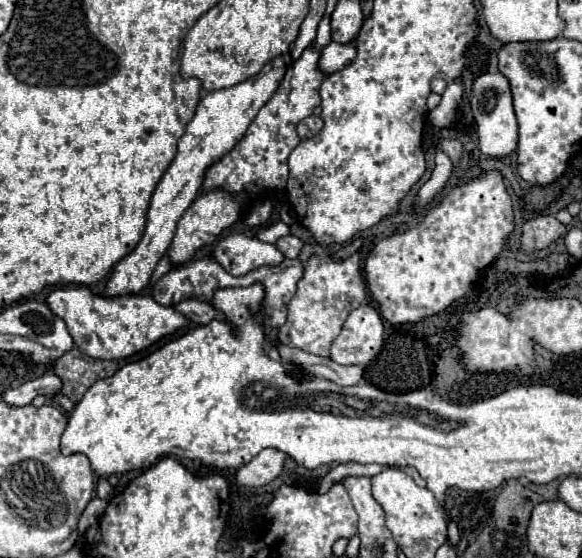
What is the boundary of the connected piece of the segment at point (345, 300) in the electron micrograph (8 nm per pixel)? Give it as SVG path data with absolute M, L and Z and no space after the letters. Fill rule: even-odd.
M304 244L300 260L304 262L306 272L298 282L300 290L296 290L288 304L286 322L282 328L278 328L278 340L290 348L300 348L316 356L330 356L330 346L340 334L346 316L356 306L366 302L366 286L360 276L360 254L356 252L350 258L336 262L330 258L330 252L324 246Z

